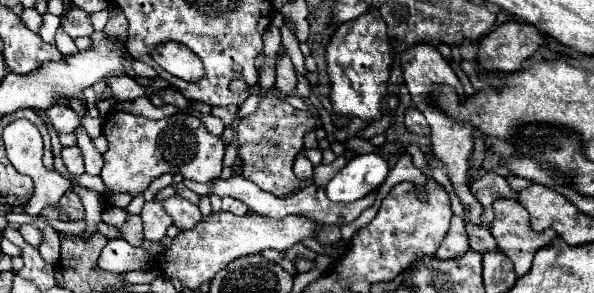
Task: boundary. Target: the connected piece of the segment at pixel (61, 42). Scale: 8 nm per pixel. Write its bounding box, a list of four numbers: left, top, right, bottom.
[54,27,78,57]

